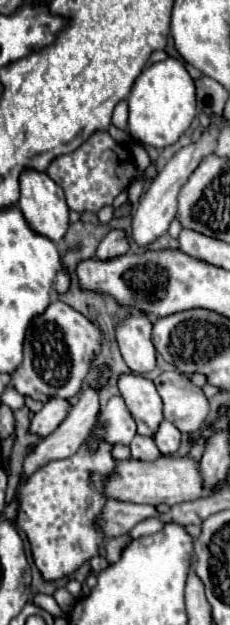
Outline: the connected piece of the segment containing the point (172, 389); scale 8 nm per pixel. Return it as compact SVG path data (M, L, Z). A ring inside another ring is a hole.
M166 371L154 379L164 401L164 419L174 423L182 433L196 435L204 427L210 403L200 387L180 371Z

